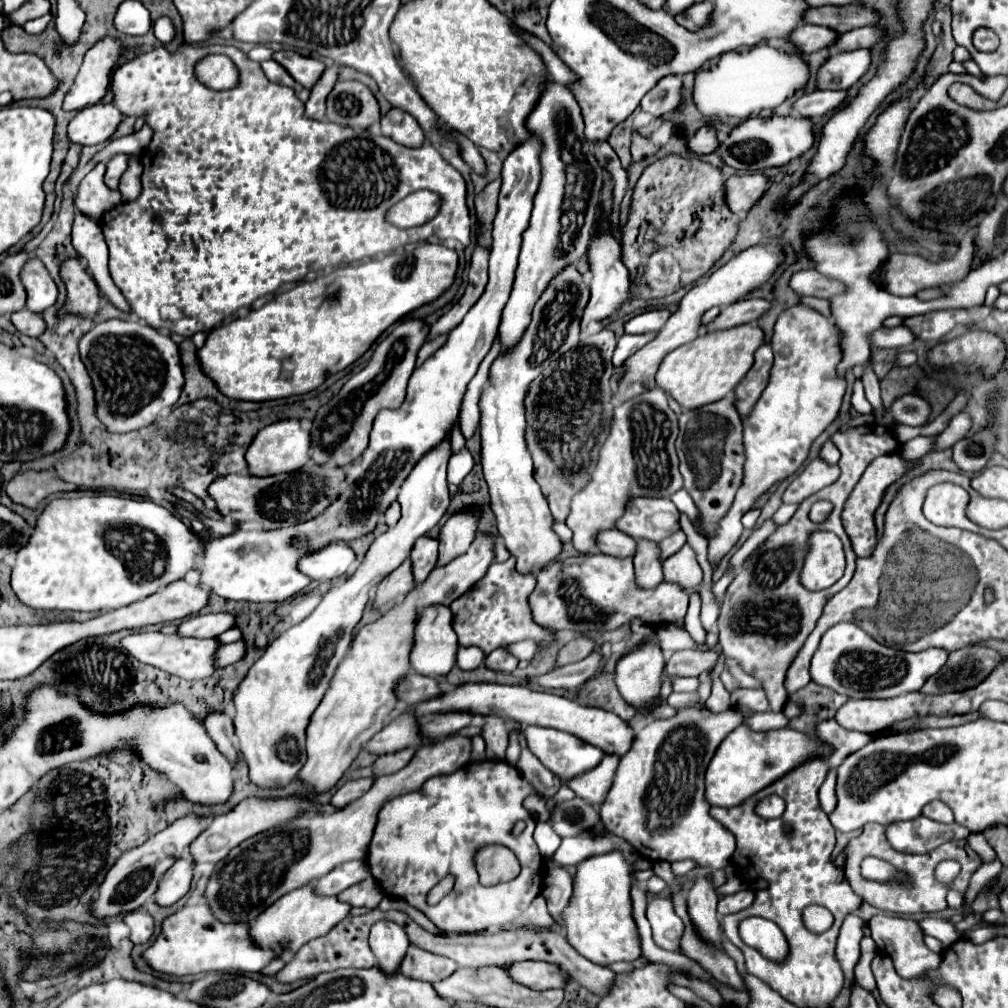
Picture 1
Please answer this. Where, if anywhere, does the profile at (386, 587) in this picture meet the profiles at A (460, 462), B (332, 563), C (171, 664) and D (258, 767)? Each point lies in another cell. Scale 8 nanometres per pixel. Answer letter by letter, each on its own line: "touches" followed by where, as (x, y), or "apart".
A: apart
B: apart
C: apart
D: touches (392, 570)

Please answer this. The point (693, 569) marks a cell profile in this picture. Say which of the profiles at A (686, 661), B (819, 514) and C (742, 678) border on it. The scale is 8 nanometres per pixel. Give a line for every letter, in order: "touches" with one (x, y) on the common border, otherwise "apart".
A: apart
B: apart
C: apart

